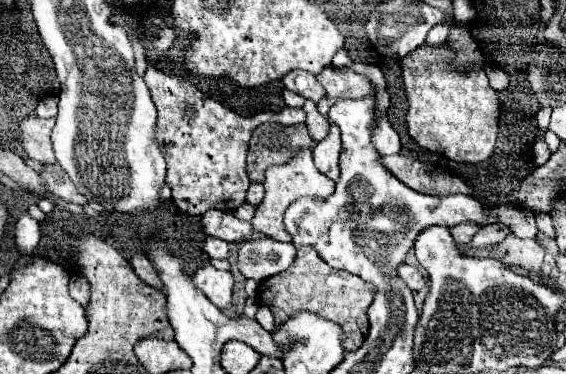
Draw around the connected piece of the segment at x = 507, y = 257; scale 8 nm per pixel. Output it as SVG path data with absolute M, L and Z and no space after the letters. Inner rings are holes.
M510 232L490 252L508 266L520 266L530 272L540 272L542 264L538 264L538 244L534 240L522 240Z

